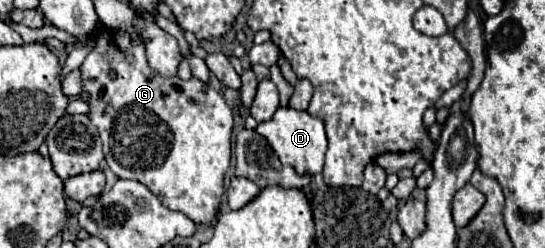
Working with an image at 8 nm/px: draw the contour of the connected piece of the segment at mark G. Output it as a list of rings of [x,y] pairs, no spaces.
[[[99,26],[93,32],[93,38],[95,50],[81,64],[81,74],[83,90],[89,90],[91,94],[89,118],[99,130],[109,168],[119,178],[139,180],[145,184],[163,202],[165,208],[183,212],[195,224],[213,224],[219,214],[221,198],[225,192],[223,182],[231,160],[231,108],[225,104],[217,90],[199,82],[197,78],[185,82],[179,76],[163,78],[153,72],[145,58],[145,46],[133,44],[125,32]]]

